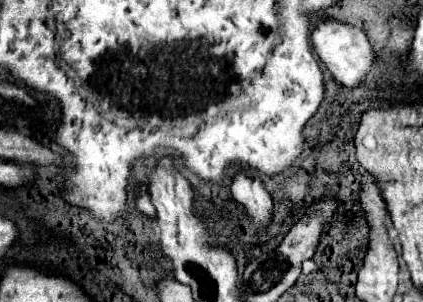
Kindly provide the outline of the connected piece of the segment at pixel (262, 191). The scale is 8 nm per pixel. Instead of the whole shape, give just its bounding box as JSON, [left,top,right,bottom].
[231,174,271,228]

